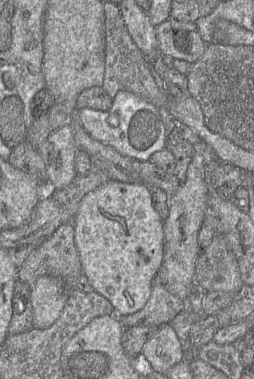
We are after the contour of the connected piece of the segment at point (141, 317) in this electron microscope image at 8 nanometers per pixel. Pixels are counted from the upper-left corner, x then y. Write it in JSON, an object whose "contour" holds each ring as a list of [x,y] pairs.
{"contour":[[[161,267],[153,280],[151,296],[145,306],[136,313],[120,318],[125,329],[137,325],[151,325],[159,328],[169,324],[186,307],[186,301],[179,299],[166,289]]]}

